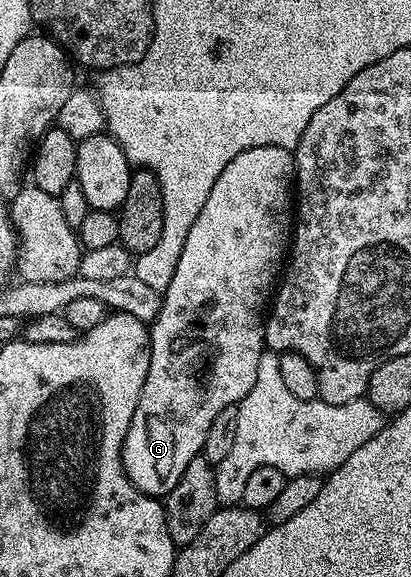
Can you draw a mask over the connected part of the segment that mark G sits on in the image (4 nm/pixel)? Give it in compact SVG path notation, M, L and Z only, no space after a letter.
M259 146L251 150L243 150L243 154L227 162L227 170L223 170L215 186L211 186L211 194L203 210L199 210L199 218L195 218L195 226L189 228L187 242L183 242L183 254L179 254L179 262L175 266L175 278L171 278L171 282L166 285L161 297L161 309L149 328L151 362L147 370L147 378L143 382L141 397L135 406L135 414L131 418L131 426L127 426L125 445L121 447L121 461L125 467L125 473L129 481L137 487L138 492L164 498L175 486L175 482L179 482L183 470L187 470L187 462L191 462L191 458L202 455L207 430L211 430L211 422L215 422L215 414L219 414L219 410L240 404L242 398L251 390L251 386L255 386L259 358L262 352L266 351L263 317L274 295L275 285L282 275L283 261L286 259L287 249L291 244L291 233L295 223L295 192L291 187L294 176L295 156L290 149L279 146Z

